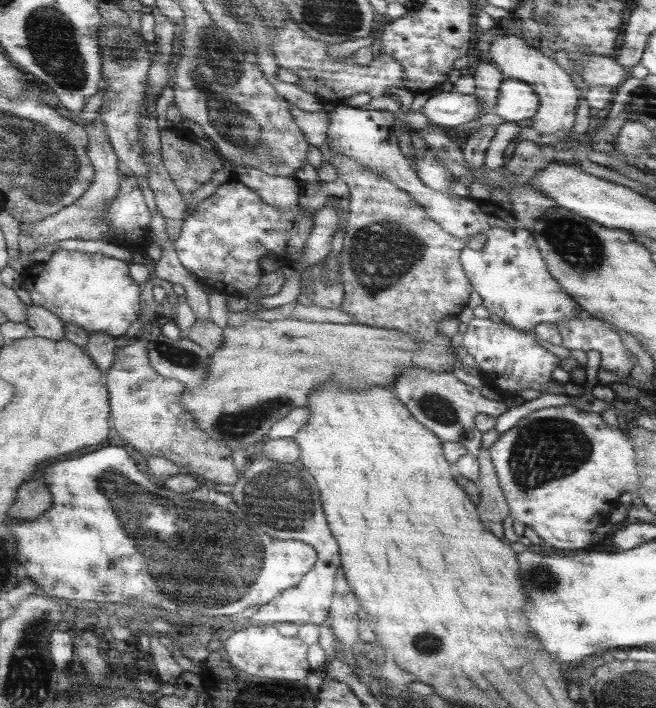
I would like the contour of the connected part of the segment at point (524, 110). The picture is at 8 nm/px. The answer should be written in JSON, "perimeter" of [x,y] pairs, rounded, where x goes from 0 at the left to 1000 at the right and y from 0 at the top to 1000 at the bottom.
{"perimeter":[[[765,112],[750,160],[770,172],[809,168],[817,160],[820,138],[802,116]]]}

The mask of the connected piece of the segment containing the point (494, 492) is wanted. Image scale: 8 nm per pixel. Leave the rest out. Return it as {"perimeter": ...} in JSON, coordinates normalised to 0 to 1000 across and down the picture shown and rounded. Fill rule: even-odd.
{"perimeter":[[[732,627],[726,650],[730,658],[729,674],[723,678],[729,692],[729,708],[723,712],[727,729],[748,754],[764,760],[767,757],[764,737],[774,729],[774,718],[761,689],[742,631]]]}

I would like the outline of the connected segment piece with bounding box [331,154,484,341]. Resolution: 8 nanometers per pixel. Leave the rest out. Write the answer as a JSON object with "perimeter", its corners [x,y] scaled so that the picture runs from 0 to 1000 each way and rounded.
{"perimeter":[[[512,218],[505,232],[512,237],[515,251],[523,253],[532,266],[527,275],[534,299],[529,302],[529,326],[517,366],[524,395],[521,403],[527,412],[520,436],[550,459],[608,466],[634,482],[652,482],[663,476],[669,455],[703,441],[720,411],[715,394],[709,393],[709,380],[700,376],[700,353],[707,347],[732,352],[738,347],[738,333],[721,332],[707,340],[678,331],[622,270],[590,256],[582,246],[576,246],[576,240],[558,237],[527,218]]]}

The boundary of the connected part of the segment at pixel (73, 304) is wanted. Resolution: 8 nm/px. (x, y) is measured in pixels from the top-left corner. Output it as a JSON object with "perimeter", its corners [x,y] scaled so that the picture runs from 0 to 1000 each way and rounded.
{"perimeter":[[[88,350],[73,369],[47,369],[38,381],[37,393],[41,398],[40,410],[52,431],[87,444],[96,455],[114,455],[114,460],[123,460],[137,472],[157,469],[180,477],[186,476],[213,446],[215,407],[198,388],[200,377],[201,373],[195,370],[159,359],[108,356]]]}

